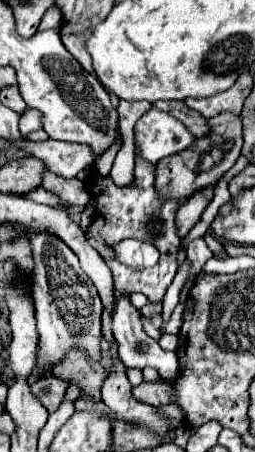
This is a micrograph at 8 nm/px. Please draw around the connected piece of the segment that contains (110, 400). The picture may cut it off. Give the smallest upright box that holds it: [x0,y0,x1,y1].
[101,343,171,431]

